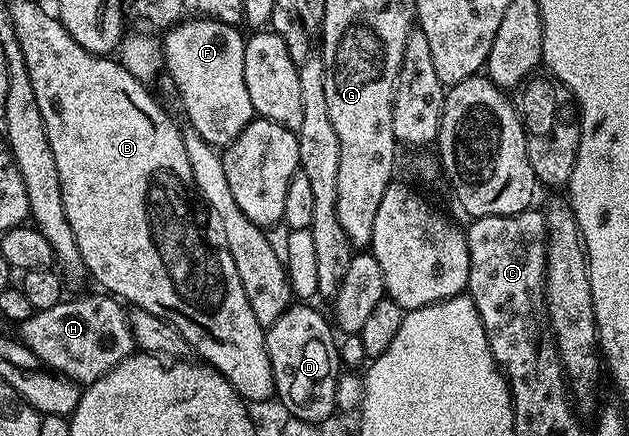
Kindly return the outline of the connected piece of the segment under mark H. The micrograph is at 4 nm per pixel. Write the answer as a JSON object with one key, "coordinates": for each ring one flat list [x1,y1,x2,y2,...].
{"coordinates":[[97,293,86,294,83,298,67,297,52,308,34,311,32,316,28,316,28,320,17,323,16,326,17,337,40,359,42,365,47,366,50,370,55,370,57,374,71,378,82,388,91,386,96,380,100,380,100,376,104,376,109,370,116,368,136,350,134,337,130,331,127,307,109,293]]}

